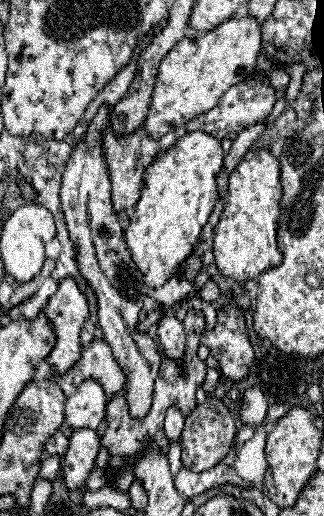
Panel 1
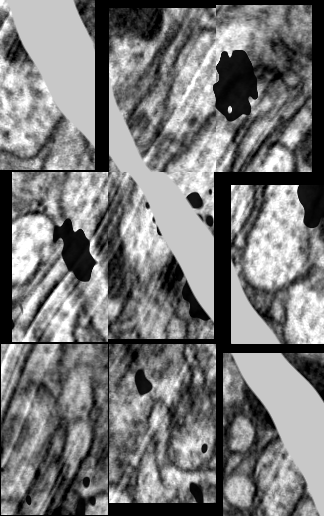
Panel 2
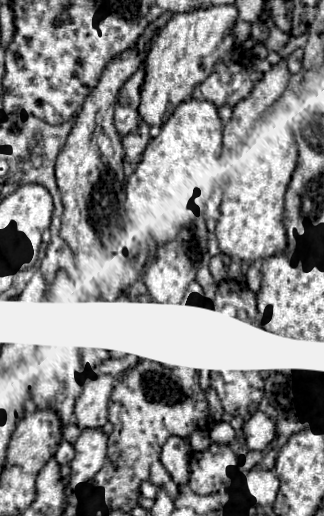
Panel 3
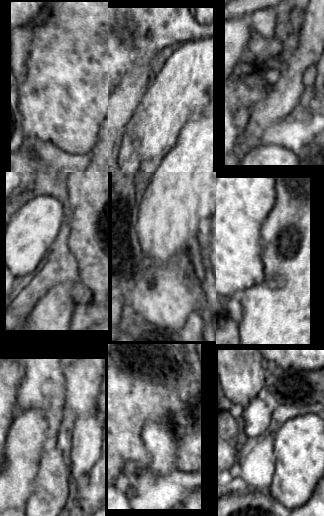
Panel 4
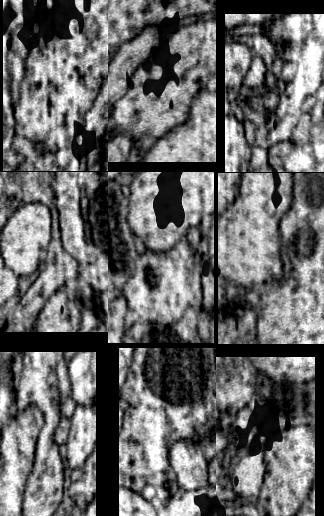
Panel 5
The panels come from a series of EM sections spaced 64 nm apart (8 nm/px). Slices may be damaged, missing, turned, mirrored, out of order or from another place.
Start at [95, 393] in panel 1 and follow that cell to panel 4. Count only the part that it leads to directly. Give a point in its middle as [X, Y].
[83, 386]

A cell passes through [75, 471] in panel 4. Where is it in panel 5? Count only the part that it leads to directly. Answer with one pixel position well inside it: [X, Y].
[81, 444]

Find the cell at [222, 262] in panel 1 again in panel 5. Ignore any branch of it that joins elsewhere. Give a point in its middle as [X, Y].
[246, 250]

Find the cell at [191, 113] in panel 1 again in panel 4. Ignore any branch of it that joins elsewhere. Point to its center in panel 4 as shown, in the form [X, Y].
[191, 75]

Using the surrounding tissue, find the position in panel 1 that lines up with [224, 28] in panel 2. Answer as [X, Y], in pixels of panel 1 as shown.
[219, 41]

